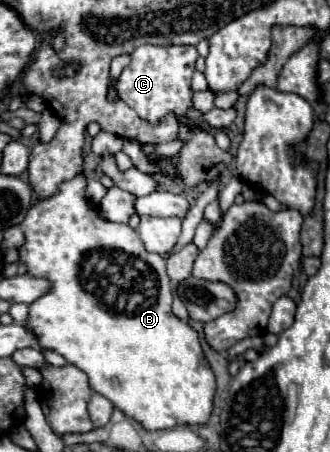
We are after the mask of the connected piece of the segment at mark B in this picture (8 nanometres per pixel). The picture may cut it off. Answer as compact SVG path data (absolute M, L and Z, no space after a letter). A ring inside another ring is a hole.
M84 173L75 175L71 181L65 181L65 185L61 185L57 195L33 205L29 209L29 213L25 215L25 221L21 223L21 229L23 229L25 239L27 239L25 245L19 249L21 251L21 263L27 265L27 273L33 273L33 277L49 277L49 281L53 281L53 293L47 293L45 297L41 297L41 301L35 301L33 305L29 305L27 325L29 325L29 329L33 329L33 333L37 333L41 345L57 351L59 355L63 355L67 359L67 363L77 365L81 371L85 371L89 377L91 389L109 397L109 401L113 401L113 405L117 409L121 409L127 417L141 423L143 429L157 431L157 429L169 429L175 425L205 425L209 421L211 411L213 411L215 375L207 363L207 357L205 357L203 347L199 343L197 331L191 325L177 319L171 311L171 299L173 297L171 297L171 283L169 283L169 277L165 273L165 259L157 253L147 253L143 241L139 239L139 233L135 229L131 229L129 225L111 223L111 221L105 221L103 217L99 217L99 213L91 207L91 201L85 199L86 187L87 179Z

